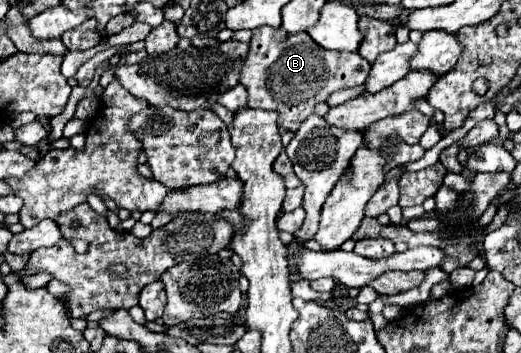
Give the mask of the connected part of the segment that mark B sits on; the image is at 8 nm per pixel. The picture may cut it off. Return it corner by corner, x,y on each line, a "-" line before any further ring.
260,26
252,32
254,36
250,40
250,52
240,70
240,84
246,86
248,90
248,106
278,112
278,126
290,132
298,130
302,120
314,114
314,108
326,102
332,92
342,90
342,88
360,86
370,76
372,66
358,52
350,54
350,52
332,52
332,50
318,48
318,44
314,44
314,40
306,32
290,36
282,28
270,28
270,26

